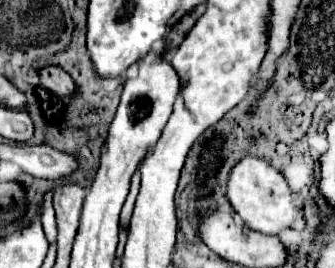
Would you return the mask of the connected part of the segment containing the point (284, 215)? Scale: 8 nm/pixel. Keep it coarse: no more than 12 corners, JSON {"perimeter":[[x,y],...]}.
{"perimeter":[[244,157],[228,183],[234,211],[260,233],[298,219],[270,161]]}

